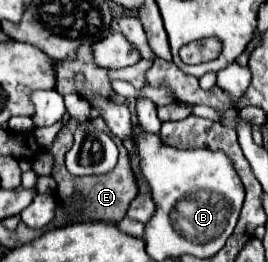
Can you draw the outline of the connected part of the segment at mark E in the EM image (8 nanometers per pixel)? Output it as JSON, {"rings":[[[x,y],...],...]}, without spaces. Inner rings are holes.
{"rings":[[[74,121],[62,129],[54,141],[54,145],[50,147],[50,153],[54,155],[54,181],[58,183],[56,187],[56,197],[60,201],[70,201],[72,195],[80,195],[82,201],[78,201],[78,209],[80,209],[80,215],[84,219],[102,219],[102,221],[110,221],[110,223],[118,223],[126,217],[126,211],[128,211],[128,205],[130,201],[138,195],[138,185],[136,185],[136,177],[132,173],[132,167],[130,167],[130,159],[128,159],[128,153],[124,149],[124,145],[120,143],[118,149],[120,149],[120,159],[118,159],[118,165],[116,169],[112,169],[110,173],[106,175],[92,175],[92,177],[74,177],[66,171],[66,165],[64,165],[64,155],[68,153],[68,149],[72,147],[72,133],[74,133]]]}

